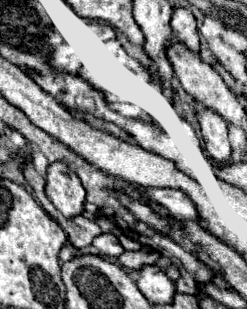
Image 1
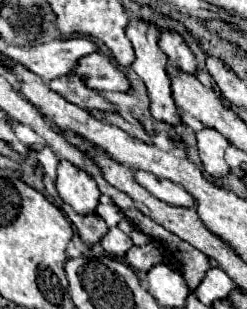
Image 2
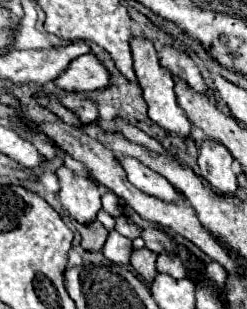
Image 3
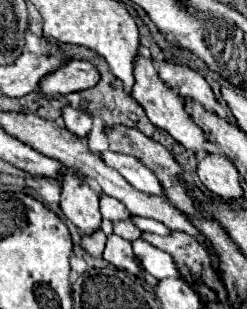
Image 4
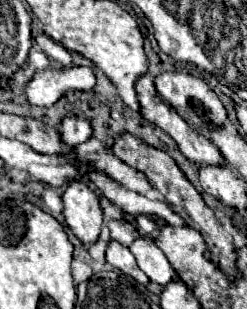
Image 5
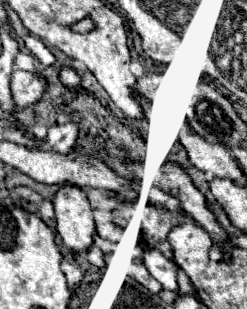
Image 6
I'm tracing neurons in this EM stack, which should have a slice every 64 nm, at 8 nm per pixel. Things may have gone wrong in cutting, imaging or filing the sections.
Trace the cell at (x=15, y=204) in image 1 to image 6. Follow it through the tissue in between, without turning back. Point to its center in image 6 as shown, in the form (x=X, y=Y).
(x=13, y=252)

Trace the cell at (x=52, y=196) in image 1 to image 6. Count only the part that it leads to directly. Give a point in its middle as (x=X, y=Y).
(x=75, y=222)

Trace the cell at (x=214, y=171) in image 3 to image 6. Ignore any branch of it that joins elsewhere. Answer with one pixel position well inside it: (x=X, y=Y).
(x=236, y=202)

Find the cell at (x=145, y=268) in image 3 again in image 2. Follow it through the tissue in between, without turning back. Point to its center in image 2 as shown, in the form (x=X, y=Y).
(x=141, y=258)

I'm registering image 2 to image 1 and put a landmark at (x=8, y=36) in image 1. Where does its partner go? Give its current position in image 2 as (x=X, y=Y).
(x=11, y=32)

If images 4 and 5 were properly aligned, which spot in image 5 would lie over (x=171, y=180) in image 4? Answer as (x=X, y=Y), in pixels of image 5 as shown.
(x=171, y=180)

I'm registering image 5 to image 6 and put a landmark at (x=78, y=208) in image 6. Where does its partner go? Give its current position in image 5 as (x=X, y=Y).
(x=89, y=211)

